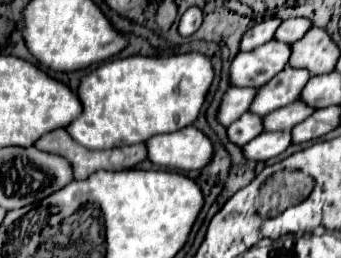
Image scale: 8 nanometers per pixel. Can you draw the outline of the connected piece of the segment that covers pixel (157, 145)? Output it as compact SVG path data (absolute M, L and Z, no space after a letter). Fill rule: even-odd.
M185 126L169 134L157 134L145 142L147 160L163 168L199 170L213 156L211 140L195 126Z

